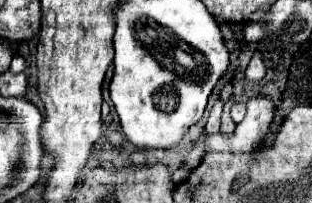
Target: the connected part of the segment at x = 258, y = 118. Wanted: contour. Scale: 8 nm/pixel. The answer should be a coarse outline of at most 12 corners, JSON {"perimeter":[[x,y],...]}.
{"perimeter":[[258,94],[234,134],[212,134],[206,152],[256,152],[276,104]]}

